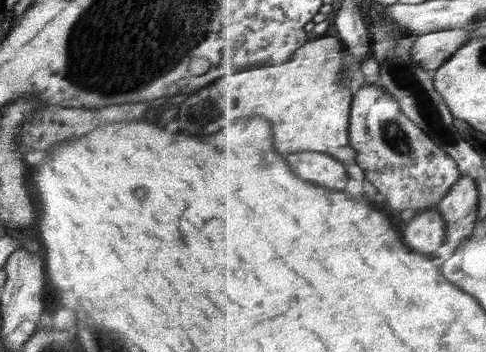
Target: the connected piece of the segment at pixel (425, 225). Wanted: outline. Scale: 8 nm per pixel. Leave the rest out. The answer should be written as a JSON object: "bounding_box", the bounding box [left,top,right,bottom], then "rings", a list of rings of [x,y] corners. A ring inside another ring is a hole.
{"bounding_box":[405,210,447,255],"rings":[[[439,210],[417,213],[406,228],[405,241],[414,251],[434,255],[447,241],[447,223]]]}

